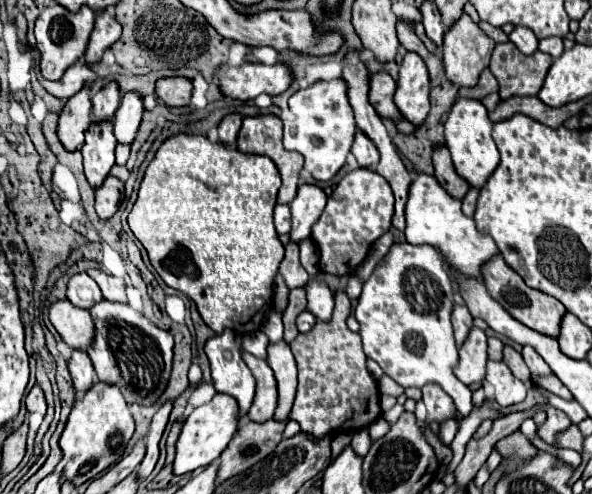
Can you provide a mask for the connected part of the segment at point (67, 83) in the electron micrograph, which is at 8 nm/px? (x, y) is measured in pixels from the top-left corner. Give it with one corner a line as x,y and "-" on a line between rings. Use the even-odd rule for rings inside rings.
36,52
34,56
32,56
32,62
34,62
34,70
36,70
36,76
38,76
38,82
52,94
52,96
56,96
56,98
70,98
70,96
74,96
84,84
92,84
94,80
96,80
96,74
88,68
88,66
84,66
84,64
72,64
66,72
64,72
64,76
60,78
60,80
56,80
56,82
52,82
52,80
46,80
44,76
42,76
42,72
40,72
40,52

